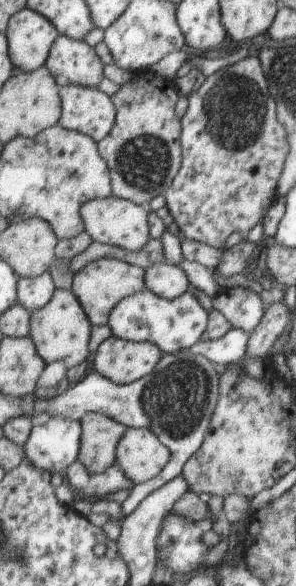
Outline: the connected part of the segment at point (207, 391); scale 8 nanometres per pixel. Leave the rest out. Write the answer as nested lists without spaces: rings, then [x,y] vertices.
[[[183,350],[164,354],[154,371],[129,384],[116,385],[96,372],[70,385],[66,391],[51,398],[36,398],[32,413],[78,421],[87,413],[101,413],[131,428],[146,428],[160,438],[170,451],[168,464],[156,477],[134,484],[128,495],[119,503],[125,518],[150,492],[180,475],[182,465],[198,449],[208,427],[210,416],[218,399],[219,374],[212,363],[200,354]]]

